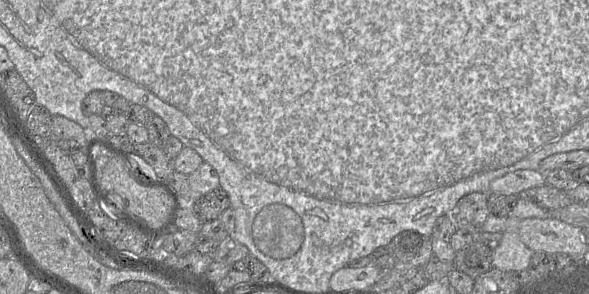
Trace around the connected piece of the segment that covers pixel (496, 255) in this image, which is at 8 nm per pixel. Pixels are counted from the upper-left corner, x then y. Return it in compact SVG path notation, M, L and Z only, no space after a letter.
M505 231L492 251L492 267L503 272L526 270L533 253L515 231Z

